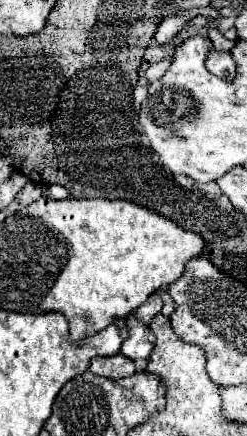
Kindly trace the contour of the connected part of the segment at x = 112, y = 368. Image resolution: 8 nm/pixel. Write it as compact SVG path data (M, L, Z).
M119 353L111 357L95 357L91 361L89 371L107 379L123 379L137 373L137 367L135 367L135 361L129 361L125 355Z

